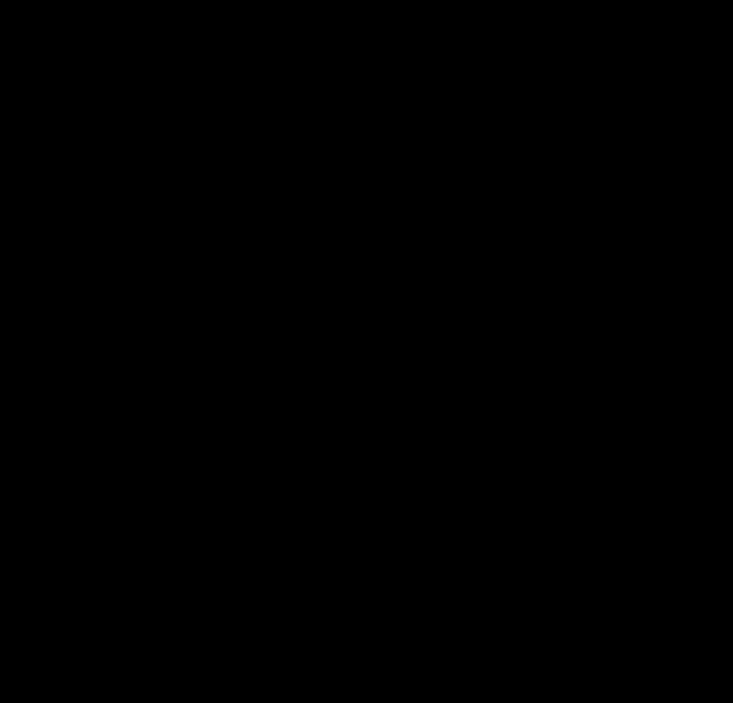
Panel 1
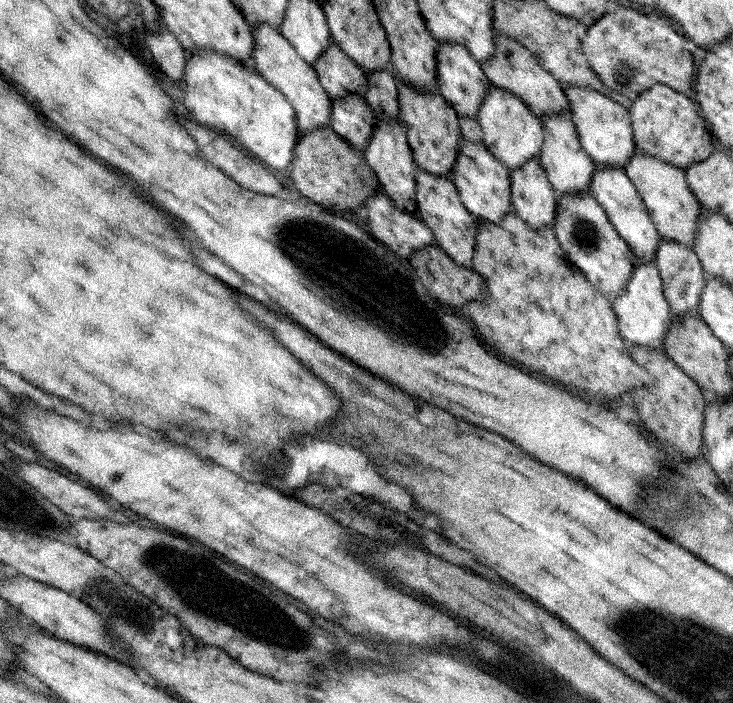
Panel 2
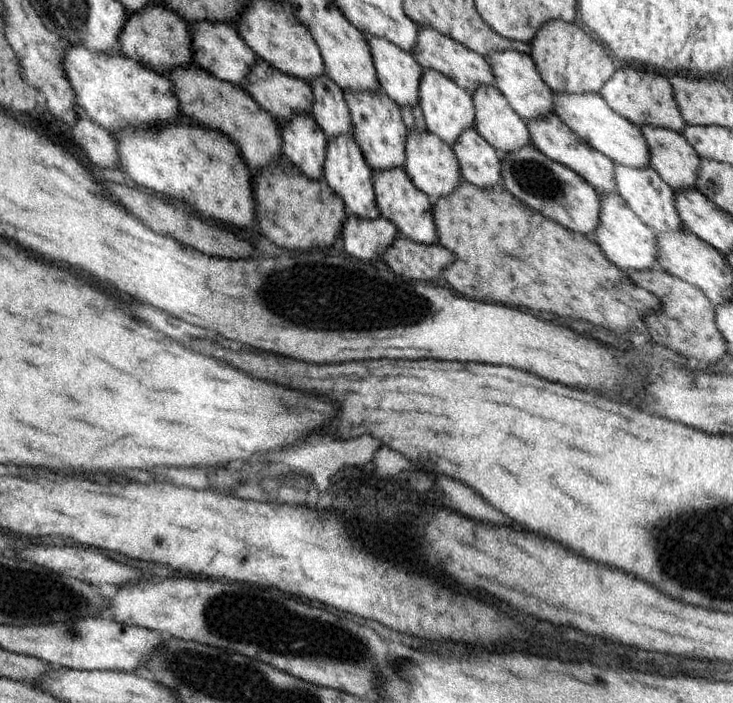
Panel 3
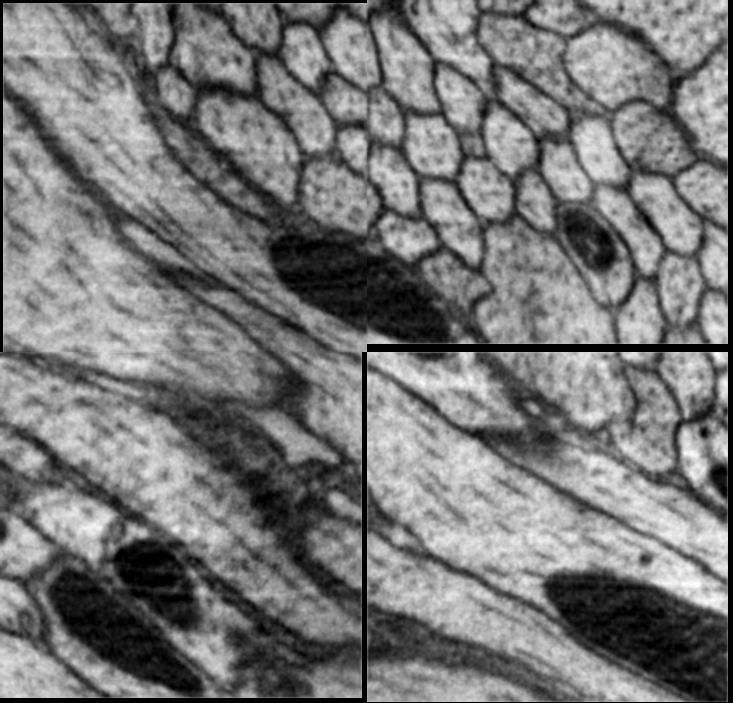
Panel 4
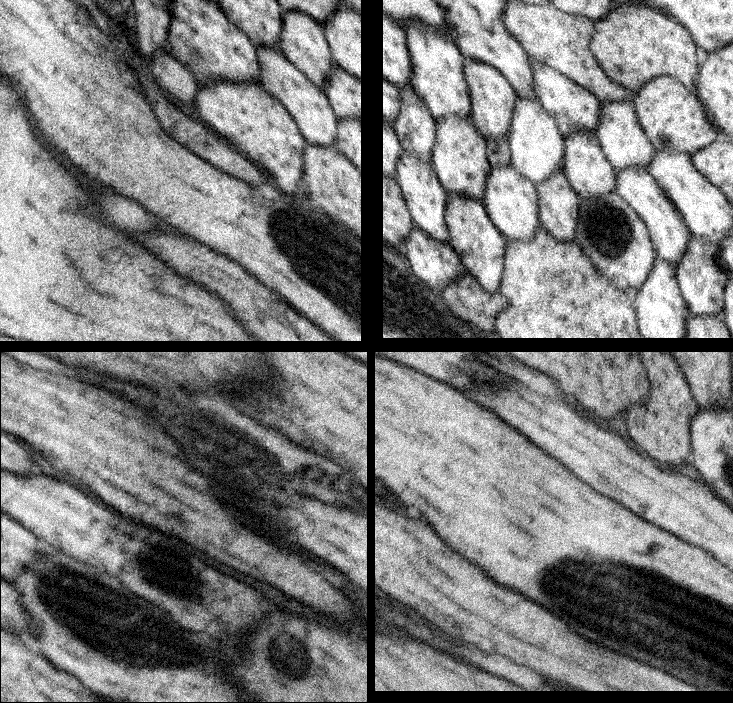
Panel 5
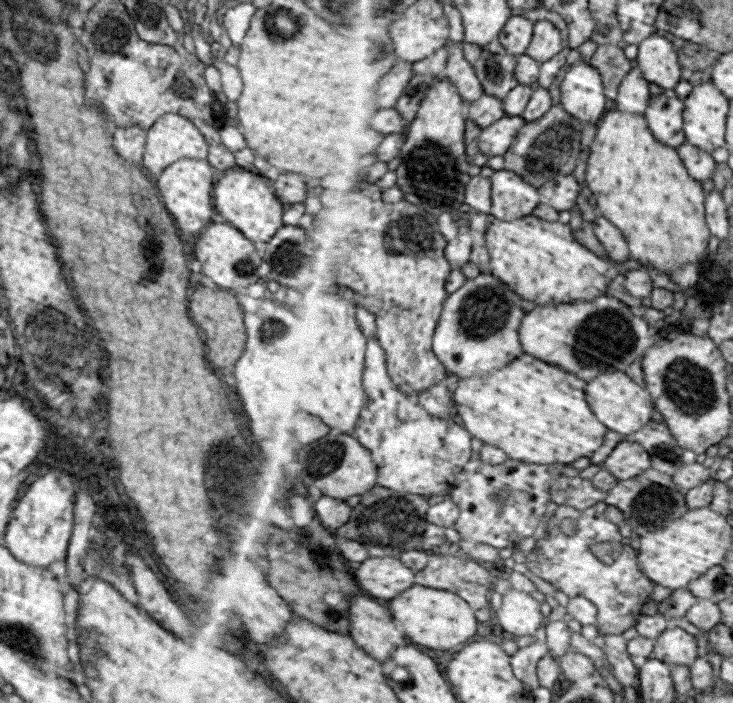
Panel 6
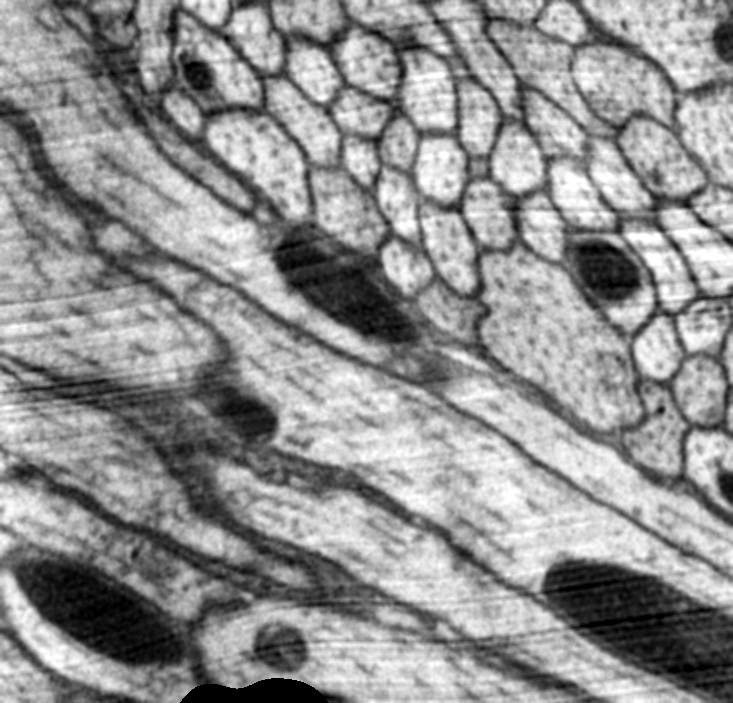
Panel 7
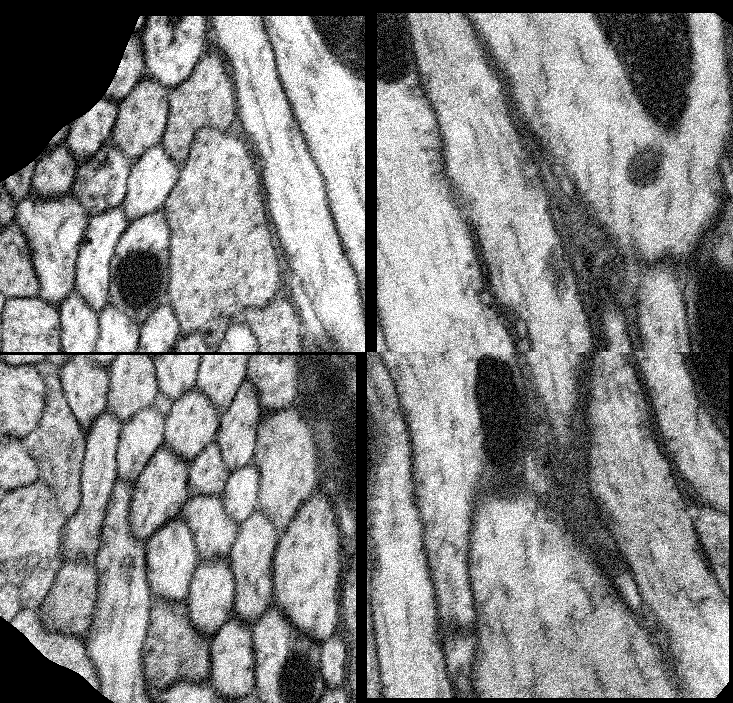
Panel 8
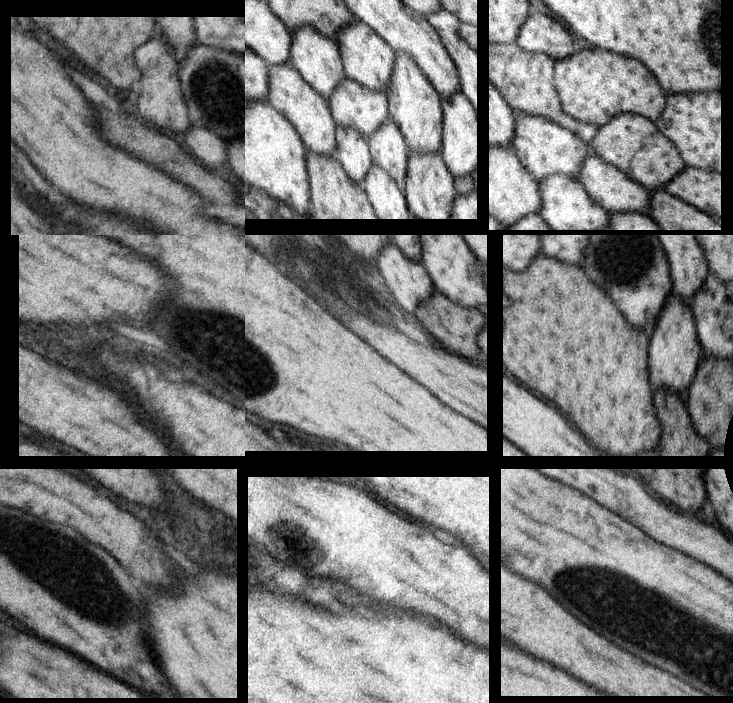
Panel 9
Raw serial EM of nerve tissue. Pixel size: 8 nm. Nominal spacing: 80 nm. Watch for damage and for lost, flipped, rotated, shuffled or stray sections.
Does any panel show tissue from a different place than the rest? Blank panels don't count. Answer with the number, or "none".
6

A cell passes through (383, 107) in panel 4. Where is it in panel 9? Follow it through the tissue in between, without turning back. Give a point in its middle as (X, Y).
(390, 151)

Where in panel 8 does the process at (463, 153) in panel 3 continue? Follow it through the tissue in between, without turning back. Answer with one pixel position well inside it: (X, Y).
(159, 330)

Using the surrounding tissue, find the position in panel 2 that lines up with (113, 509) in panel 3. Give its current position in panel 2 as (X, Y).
(83, 437)

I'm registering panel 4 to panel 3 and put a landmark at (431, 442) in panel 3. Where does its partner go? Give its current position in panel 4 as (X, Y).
(399, 486)

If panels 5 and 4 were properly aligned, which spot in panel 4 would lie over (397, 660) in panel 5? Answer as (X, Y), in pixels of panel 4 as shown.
(386, 674)

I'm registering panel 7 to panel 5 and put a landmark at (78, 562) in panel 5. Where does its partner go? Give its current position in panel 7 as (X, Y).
(77, 566)

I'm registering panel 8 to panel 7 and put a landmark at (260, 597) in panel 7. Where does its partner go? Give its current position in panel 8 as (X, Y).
(616, 221)

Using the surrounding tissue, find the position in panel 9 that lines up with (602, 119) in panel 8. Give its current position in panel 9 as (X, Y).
(370, 690)

